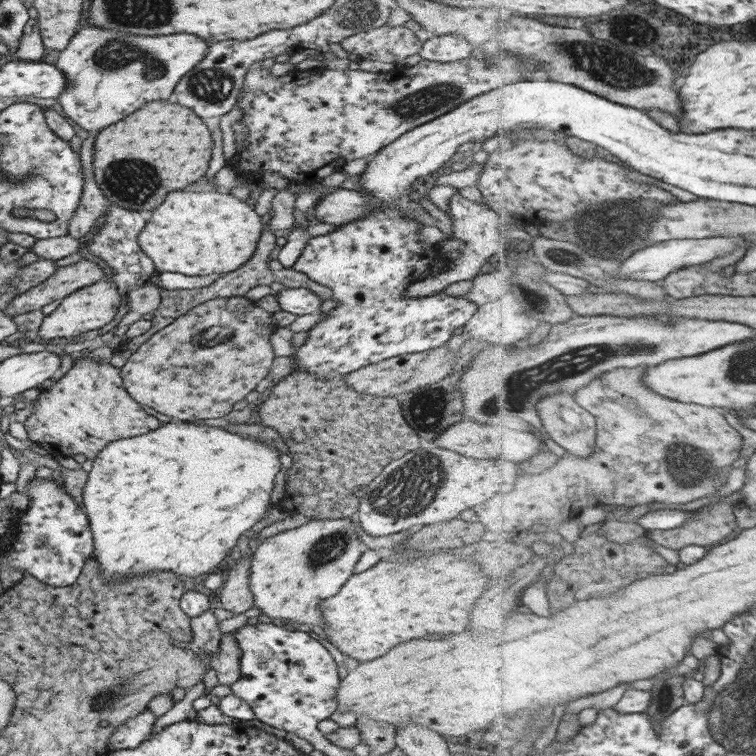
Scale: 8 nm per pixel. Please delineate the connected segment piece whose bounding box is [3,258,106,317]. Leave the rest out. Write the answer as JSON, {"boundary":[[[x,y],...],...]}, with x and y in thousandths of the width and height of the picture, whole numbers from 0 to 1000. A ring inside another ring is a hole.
{"boundary":[[[111,341],[102,348],[77,353],[58,373],[33,384],[29,389],[22,389],[4,411],[17,419],[42,410],[54,410],[60,402],[82,397],[99,384],[138,372],[138,368],[138,357],[123,345]]]}

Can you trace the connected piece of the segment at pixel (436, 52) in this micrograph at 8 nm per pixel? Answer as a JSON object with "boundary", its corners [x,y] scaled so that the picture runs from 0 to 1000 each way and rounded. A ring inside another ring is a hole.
{"boundary":[[[604,45],[569,48],[560,56],[554,73],[561,79],[574,82],[603,82],[626,73],[619,50]]]}

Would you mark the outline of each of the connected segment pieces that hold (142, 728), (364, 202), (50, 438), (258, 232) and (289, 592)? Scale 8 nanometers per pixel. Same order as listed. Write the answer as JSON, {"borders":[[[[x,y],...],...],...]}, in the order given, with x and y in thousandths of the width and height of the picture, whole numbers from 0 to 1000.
{"borders":[[[[198,938],[185,942],[183,947],[172,950],[164,955],[164,960],[153,962],[144,976],[142,988],[146,995],[159,991],[180,989],[189,979],[201,970],[201,963],[206,956],[208,948]]],[[[446,249],[431,255],[415,274],[418,294],[454,298],[483,287],[501,271],[501,265],[493,265],[483,254],[466,250]]],[[[120,466],[115,472],[106,471],[81,503],[74,504],[65,515],[53,515],[49,526],[41,529],[45,534],[42,548],[34,558],[30,558],[38,577],[37,583],[45,583],[49,587],[69,587],[83,602],[111,601],[115,607],[123,607],[144,585],[193,574],[214,563],[216,560],[193,546],[188,537],[169,521],[157,492],[147,480],[124,478]]],[[[225,254],[220,265],[201,278],[201,288],[193,294],[190,304],[183,310],[183,324],[188,333],[200,341],[205,357],[214,360],[238,360],[246,365],[272,365],[272,362],[303,361],[333,341],[352,298],[347,286],[323,265],[291,254]]],[[[414,687],[393,698],[386,698],[362,709],[347,713],[345,720],[343,720],[340,728],[335,733],[331,763],[328,763],[328,775],[331,775],[331,783],[333,783],[333,788],[336,788],[336,804],[341,804],[345,808],[345,819],[349,820],[388,820],[396,823],[397,829],[399,831],[405,831],[410,827],[421,827],[425,831],[429,831],[431,824],[429,824],[429,816],[426,816],[426,811],[423,811],[423,796],[430,795],[433,791],[444,788],[459,767],[467,762],[468,750],[475,742],[476,735],[480,733],[481,726],[483,725],[474,710],[470,693],[462,687]]]]}

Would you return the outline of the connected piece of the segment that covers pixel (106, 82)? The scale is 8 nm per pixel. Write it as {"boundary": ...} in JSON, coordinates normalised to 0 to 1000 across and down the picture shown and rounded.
{"boundary":[[[116,30],[108,38],[103,38],[90,54],[90,61],[79,67],[77,78],[73,79],[73,87],[86,98],[89,106],[87,116],[78,130],[82,148],[116,175],[135,172],[146,164],[153,164],[156,159],[188,143],[188,138],[193,135],[220,132],[222,127],[228,127],[229,116],[235,107],[271,75],[276,58],[274,53],[267,53],[262,48],[249,48],[249,45],[222,45],[222,48],[193,50],[188,46],[146,42]]]}

